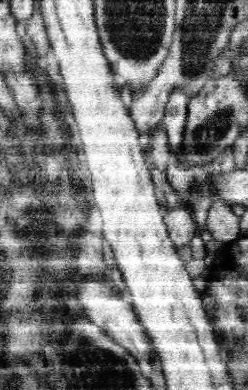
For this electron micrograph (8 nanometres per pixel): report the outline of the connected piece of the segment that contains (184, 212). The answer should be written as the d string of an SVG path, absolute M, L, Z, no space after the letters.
M181 200L174 208L169 209L164 221L177 250L182 245L189 245L191 239L196 235L197 223L194 221L192 209Z

